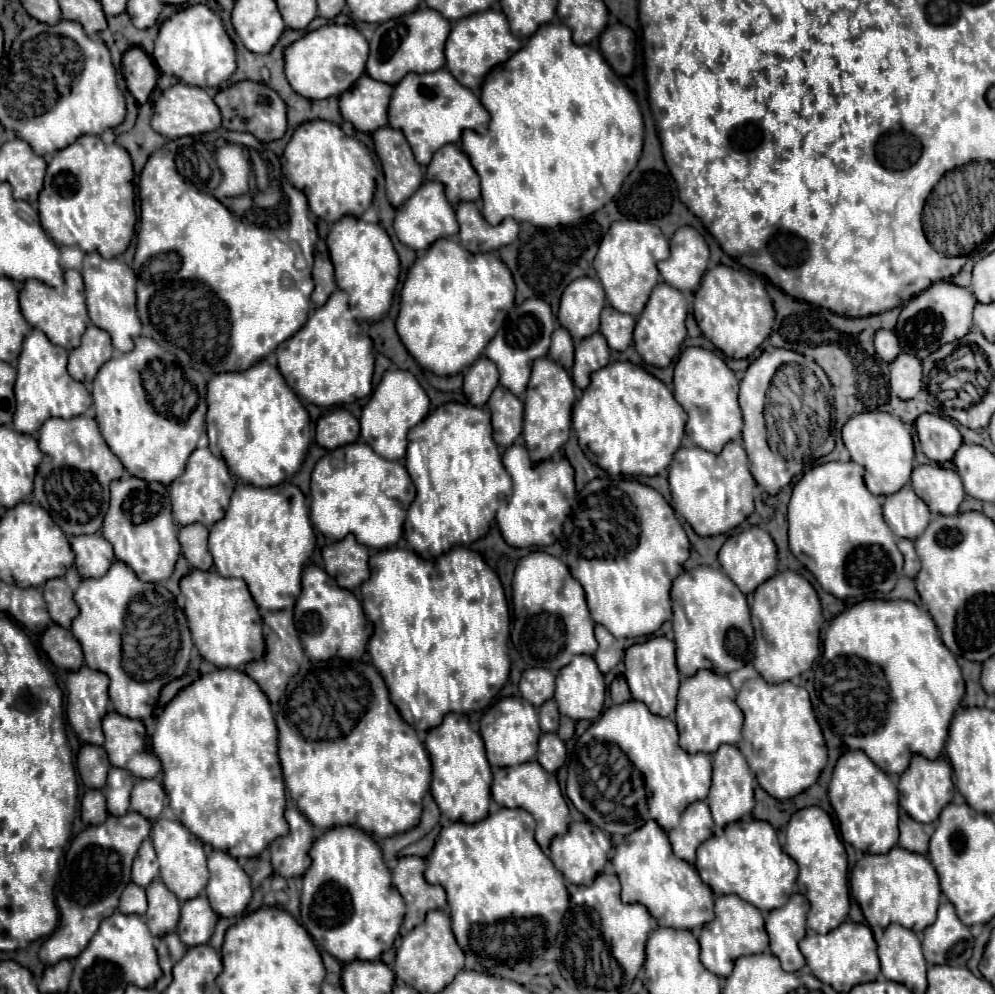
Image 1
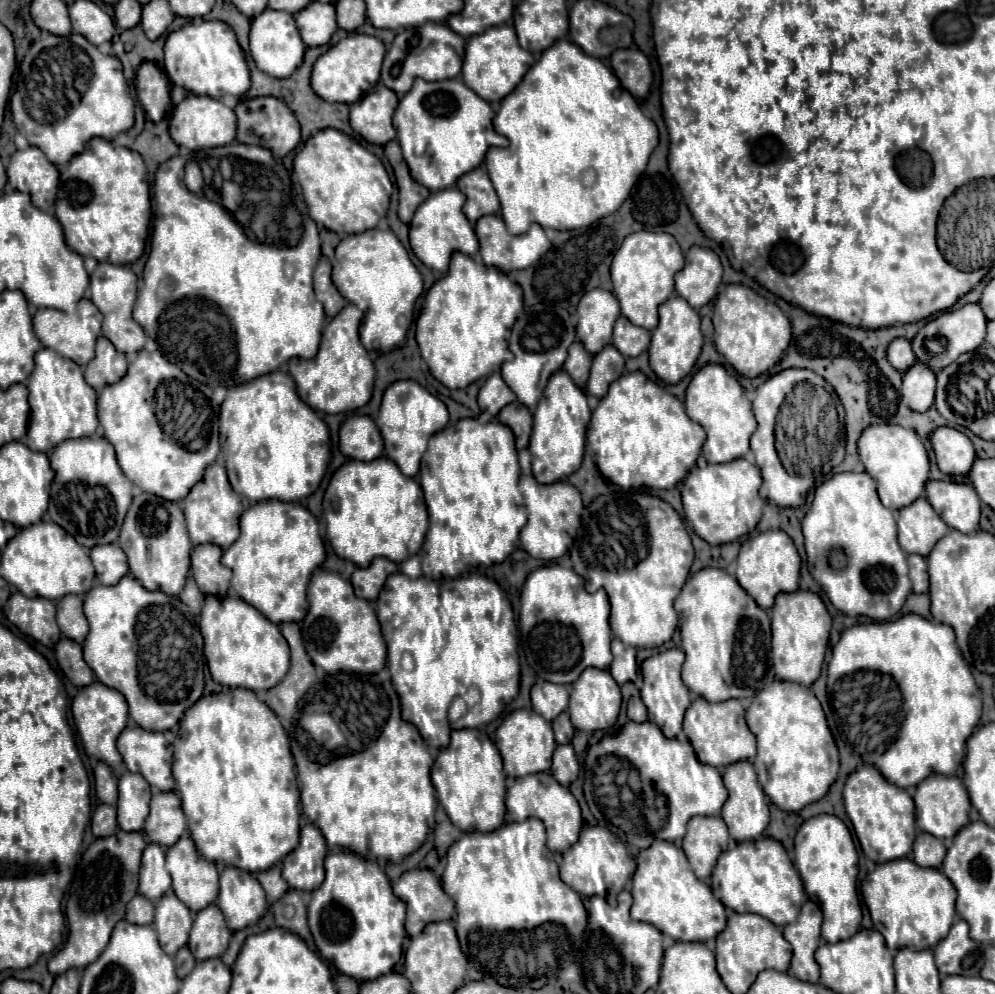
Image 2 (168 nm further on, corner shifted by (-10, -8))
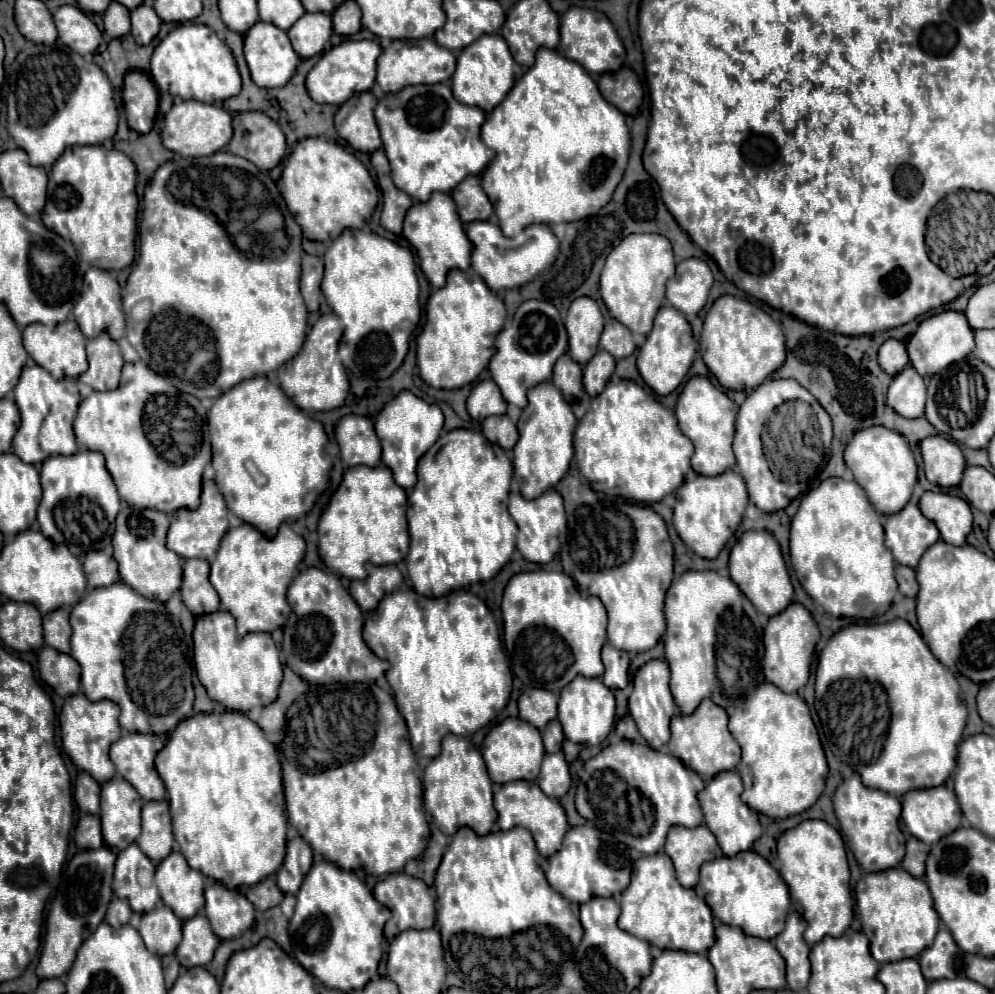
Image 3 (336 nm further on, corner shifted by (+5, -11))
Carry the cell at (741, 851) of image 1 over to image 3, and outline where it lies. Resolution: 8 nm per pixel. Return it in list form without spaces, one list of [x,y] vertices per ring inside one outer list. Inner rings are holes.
[[[743,851],[737,857],[719,857],[701,867],[699,887],[713,915],[731,927],[741,927],[745,935],[759,939],[775,939],[783,927],[790,910],[791,899],[787,883],[779,873],[755,851]]]

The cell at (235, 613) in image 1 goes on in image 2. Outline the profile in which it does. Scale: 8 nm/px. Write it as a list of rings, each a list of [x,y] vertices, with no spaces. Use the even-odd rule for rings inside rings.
[[[206,596],[198,626],[204,638],[204,656],[210,674],[218,684],[256,692],[276,686],[286,676],[290,668],[290,650],[280,628],[266,616],[260,616],[252,604],[244,604],[238,596]]]

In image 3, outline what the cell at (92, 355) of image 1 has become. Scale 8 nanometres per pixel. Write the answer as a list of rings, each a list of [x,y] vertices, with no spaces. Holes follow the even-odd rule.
[[[103,331],[101,335],[87,341],[87,359],[89,359],[89,369],[79,379],[91,385],[95,391],[117,389],[121,367],[125,361],[119,343],[113,341],[109,333]]]

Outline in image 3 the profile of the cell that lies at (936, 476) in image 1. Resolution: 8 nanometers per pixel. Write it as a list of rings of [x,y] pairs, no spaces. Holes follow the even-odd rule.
[[[923,493],[919,501],[921,513],[931,519],[939,533],[941,539],[949,545],[965,545],[967,535],[971,533],[973,527],[973,513],[967,501],[959,497],[951,497],[947,493]]]

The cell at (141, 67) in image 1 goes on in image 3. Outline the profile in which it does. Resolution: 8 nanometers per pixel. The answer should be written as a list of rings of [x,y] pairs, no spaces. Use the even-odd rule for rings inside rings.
[[[131,71],[125,75],[123,103],[129,127],[141,135],[149,133],[157,115],[157,89],[145,73]]]

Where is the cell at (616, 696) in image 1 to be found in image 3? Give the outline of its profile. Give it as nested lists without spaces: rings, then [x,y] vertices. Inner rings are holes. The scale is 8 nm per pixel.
[[[625,715],[625,717],[617,723],[615,733],[617,733],[621,739],[625,739],[625,741],[633,741],[633,743],[641,741],[641,735],[639,735],[637,725],[635,725],[635,721],[631,719],[631,715]]]

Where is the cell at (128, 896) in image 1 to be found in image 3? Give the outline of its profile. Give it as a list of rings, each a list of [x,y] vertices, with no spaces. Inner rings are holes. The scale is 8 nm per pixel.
[[[113,899],[107,907],[107,913],[105,913],[105,923],[109,923],[111,927],[121,927],[125,923],[129,923],[133,911],[129,907],[129,903],[125,903],[123,899]]]

